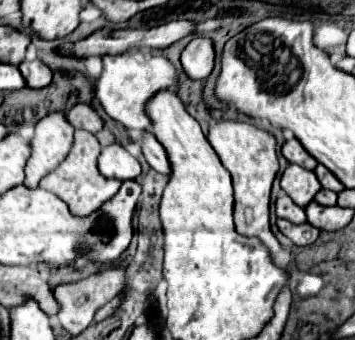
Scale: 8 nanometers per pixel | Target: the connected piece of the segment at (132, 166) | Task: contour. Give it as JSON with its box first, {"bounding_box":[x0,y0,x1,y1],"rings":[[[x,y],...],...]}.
{"bounding_box":[98,144,140,180],"rings":[[[110,144],[102,148],[98,156],[98,170],[106,178],[134,180],[140,174],[140,162],[120,144]]]}

